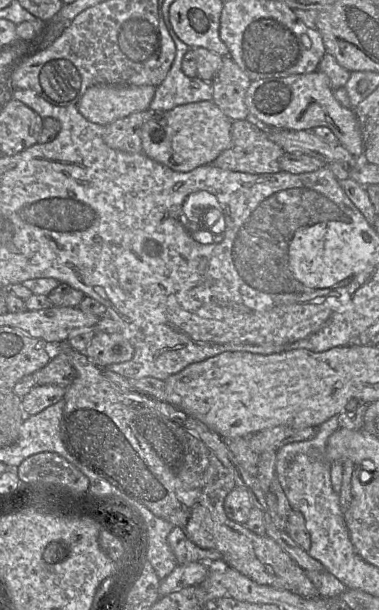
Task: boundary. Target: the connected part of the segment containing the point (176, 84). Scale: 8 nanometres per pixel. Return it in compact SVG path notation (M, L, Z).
M170 35L176 46L174 62L164 79L156 87L155 95L148 110L166 112L173 108L201 101L212 101L212 84L199 77L188 77L182 71L182 61L190 47L182 42L177 35Z

